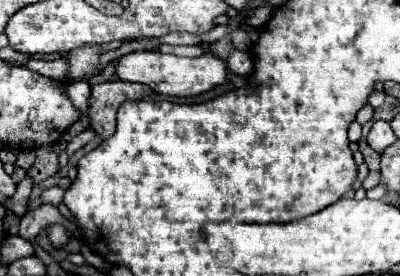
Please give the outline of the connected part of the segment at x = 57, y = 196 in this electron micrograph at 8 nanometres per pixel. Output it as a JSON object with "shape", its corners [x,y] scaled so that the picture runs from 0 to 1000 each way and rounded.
{"shape":[[[148,674],[110,688],[103,707],[103,725],[110,739],[133,739],[148,746],[158,732],[160,692]]]}

